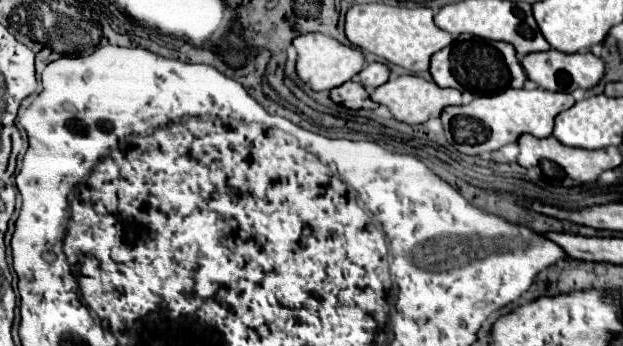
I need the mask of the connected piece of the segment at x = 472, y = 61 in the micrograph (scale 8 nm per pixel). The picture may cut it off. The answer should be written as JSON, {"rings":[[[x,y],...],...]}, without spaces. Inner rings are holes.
{"rings":[[[475,36],[457,38],[447,48],[439,50],[431,58],[431,76],[441,88],[457,88],[461,92],[467,90],[477,94],[495,94],[507,88],[523,88],[523,82],[527,78],[511,44]]]}

